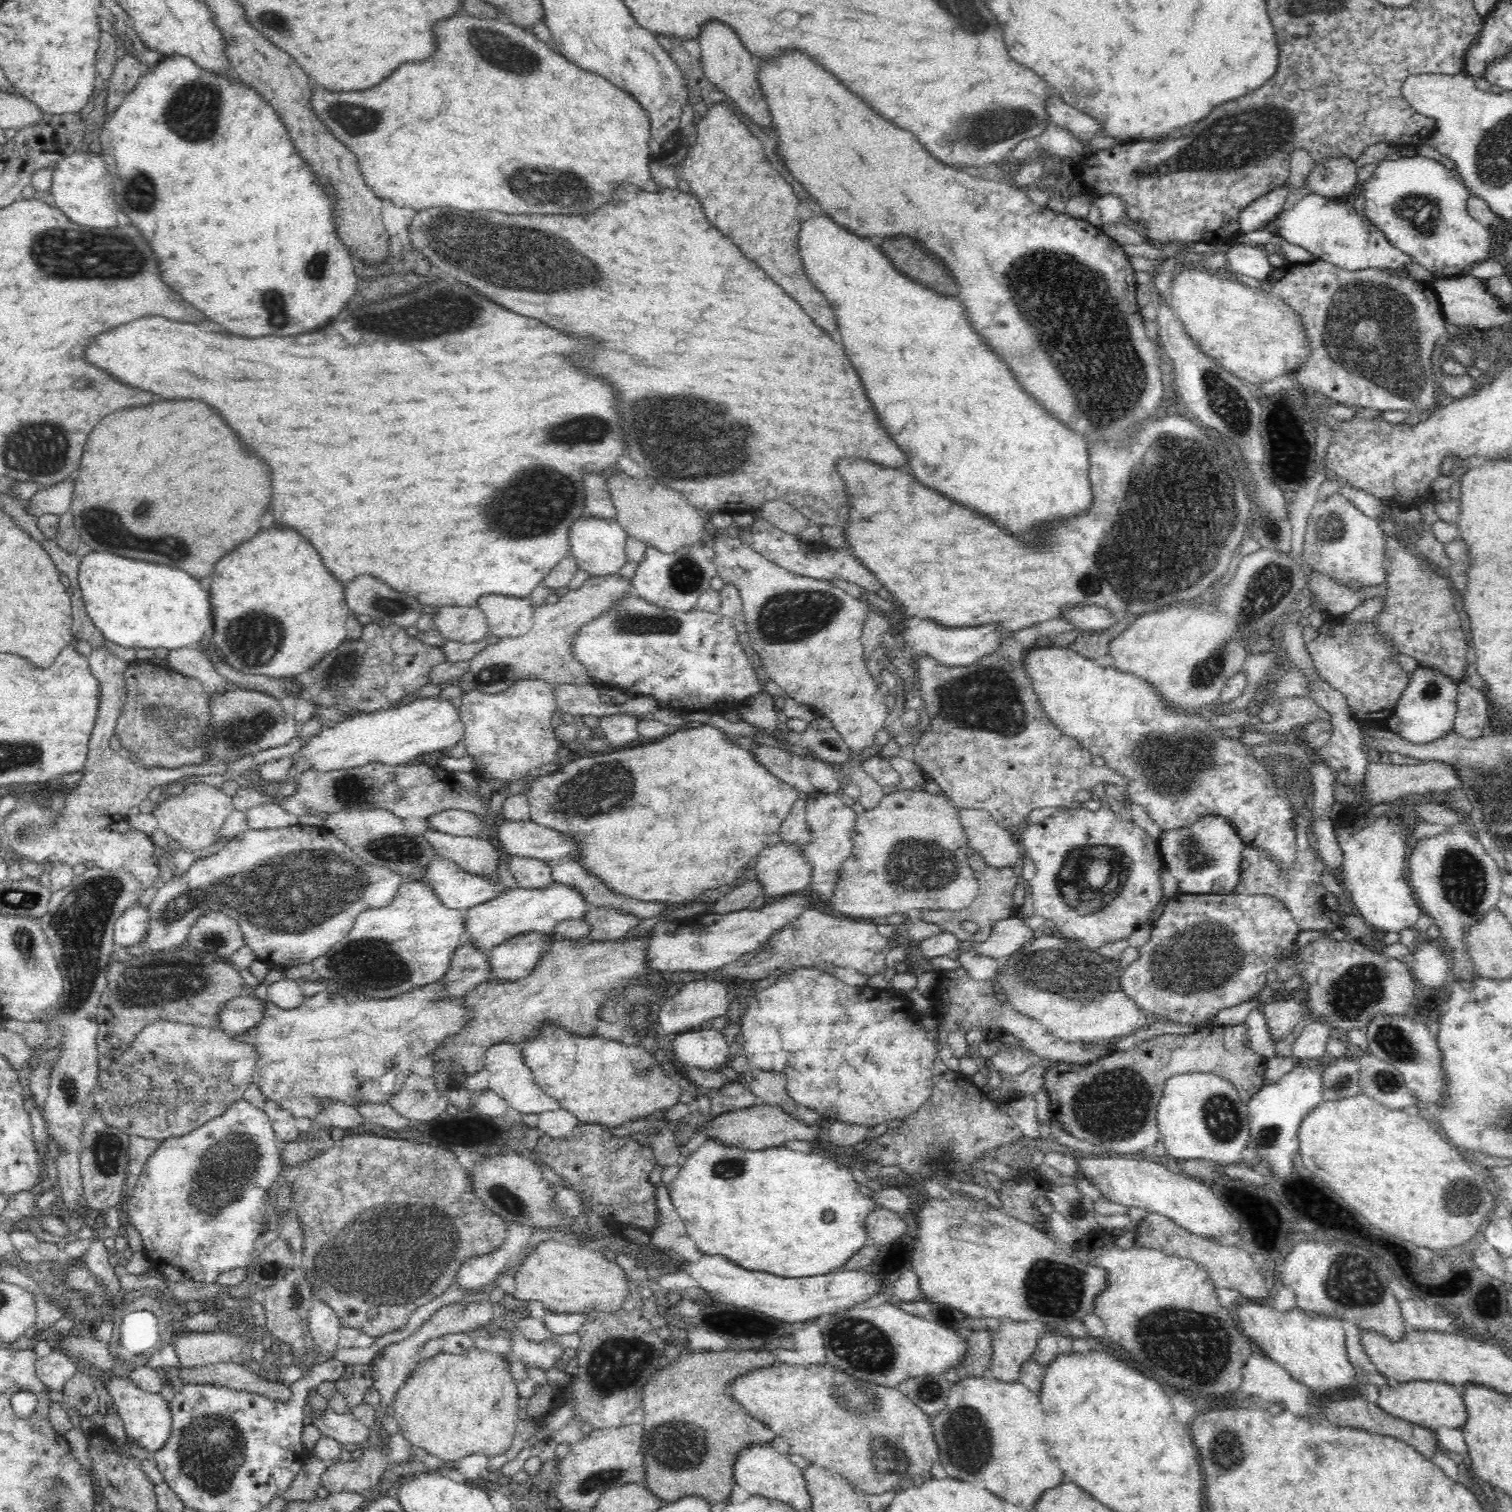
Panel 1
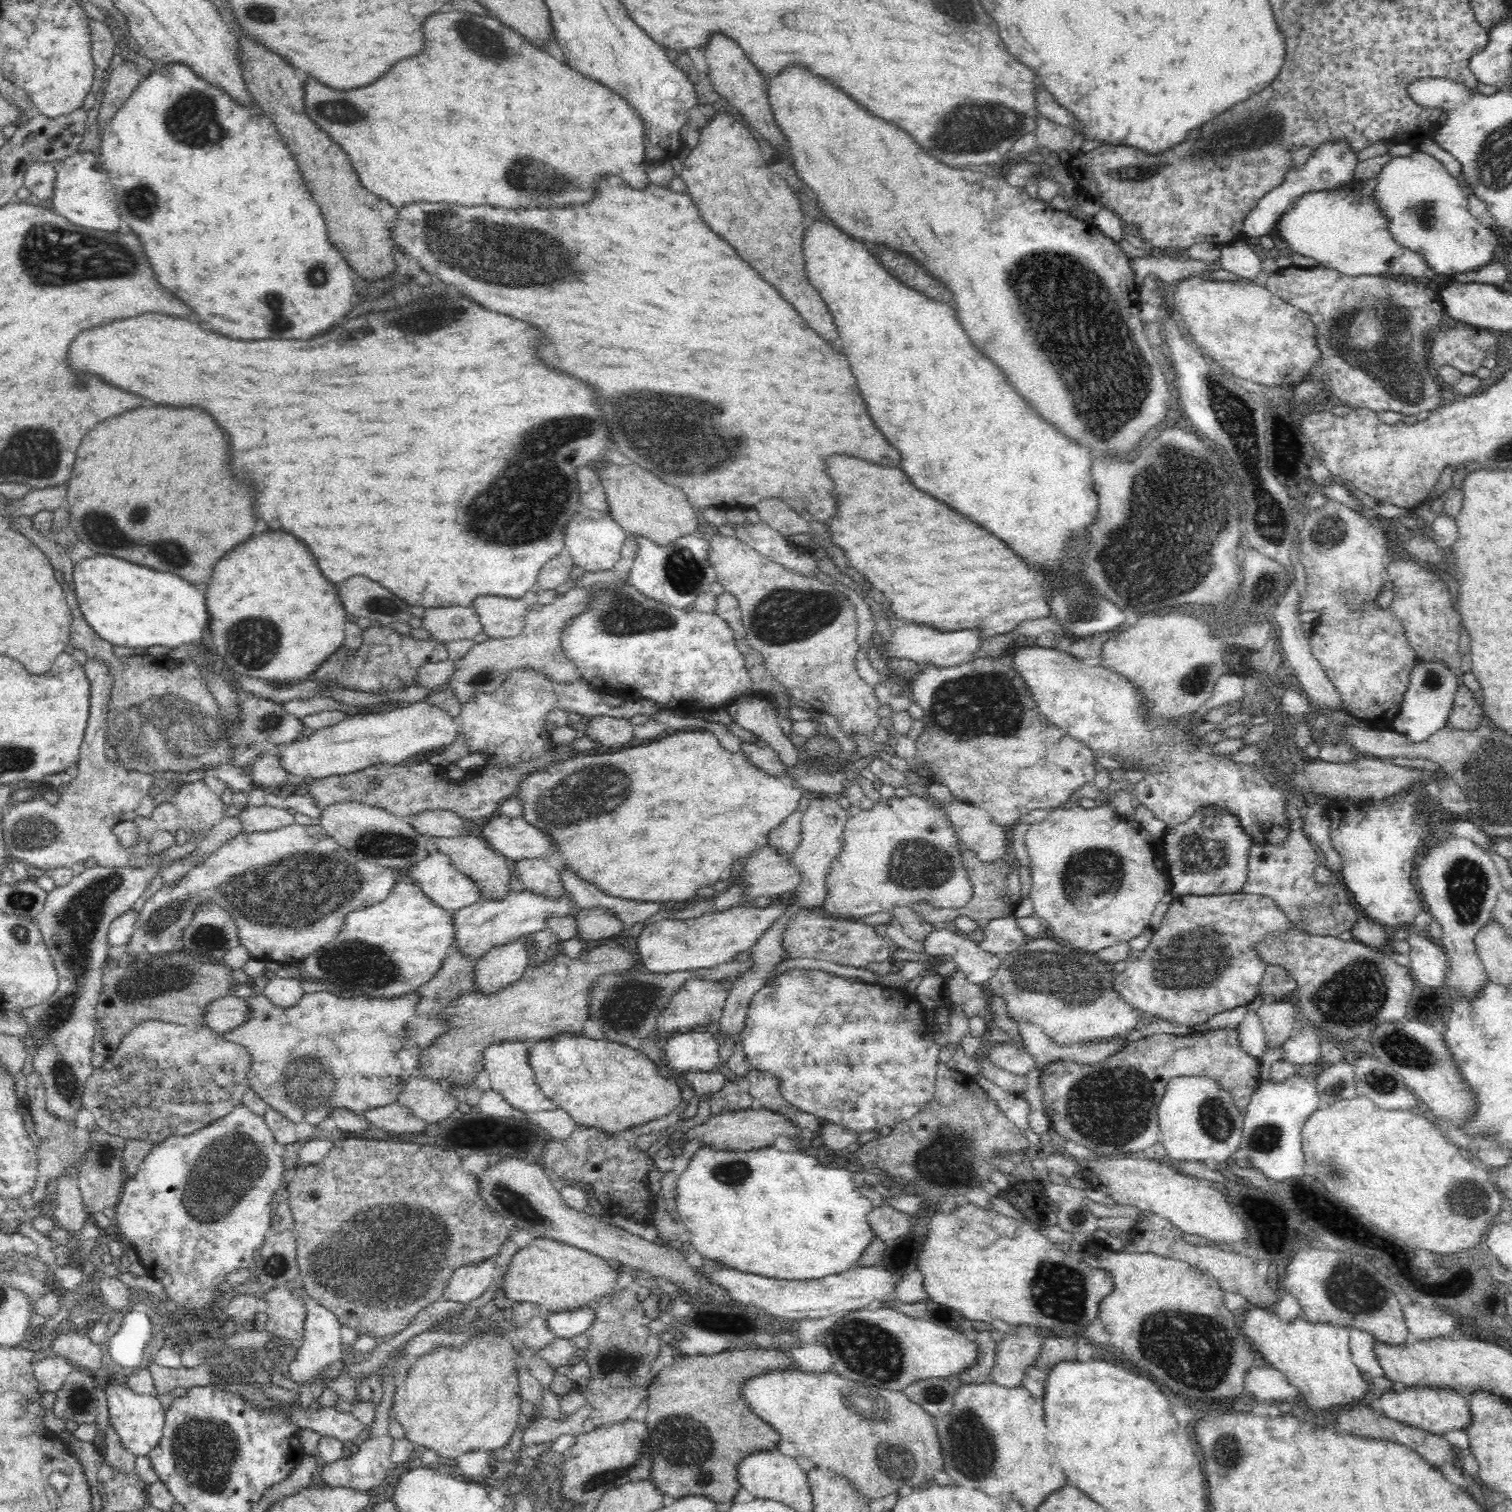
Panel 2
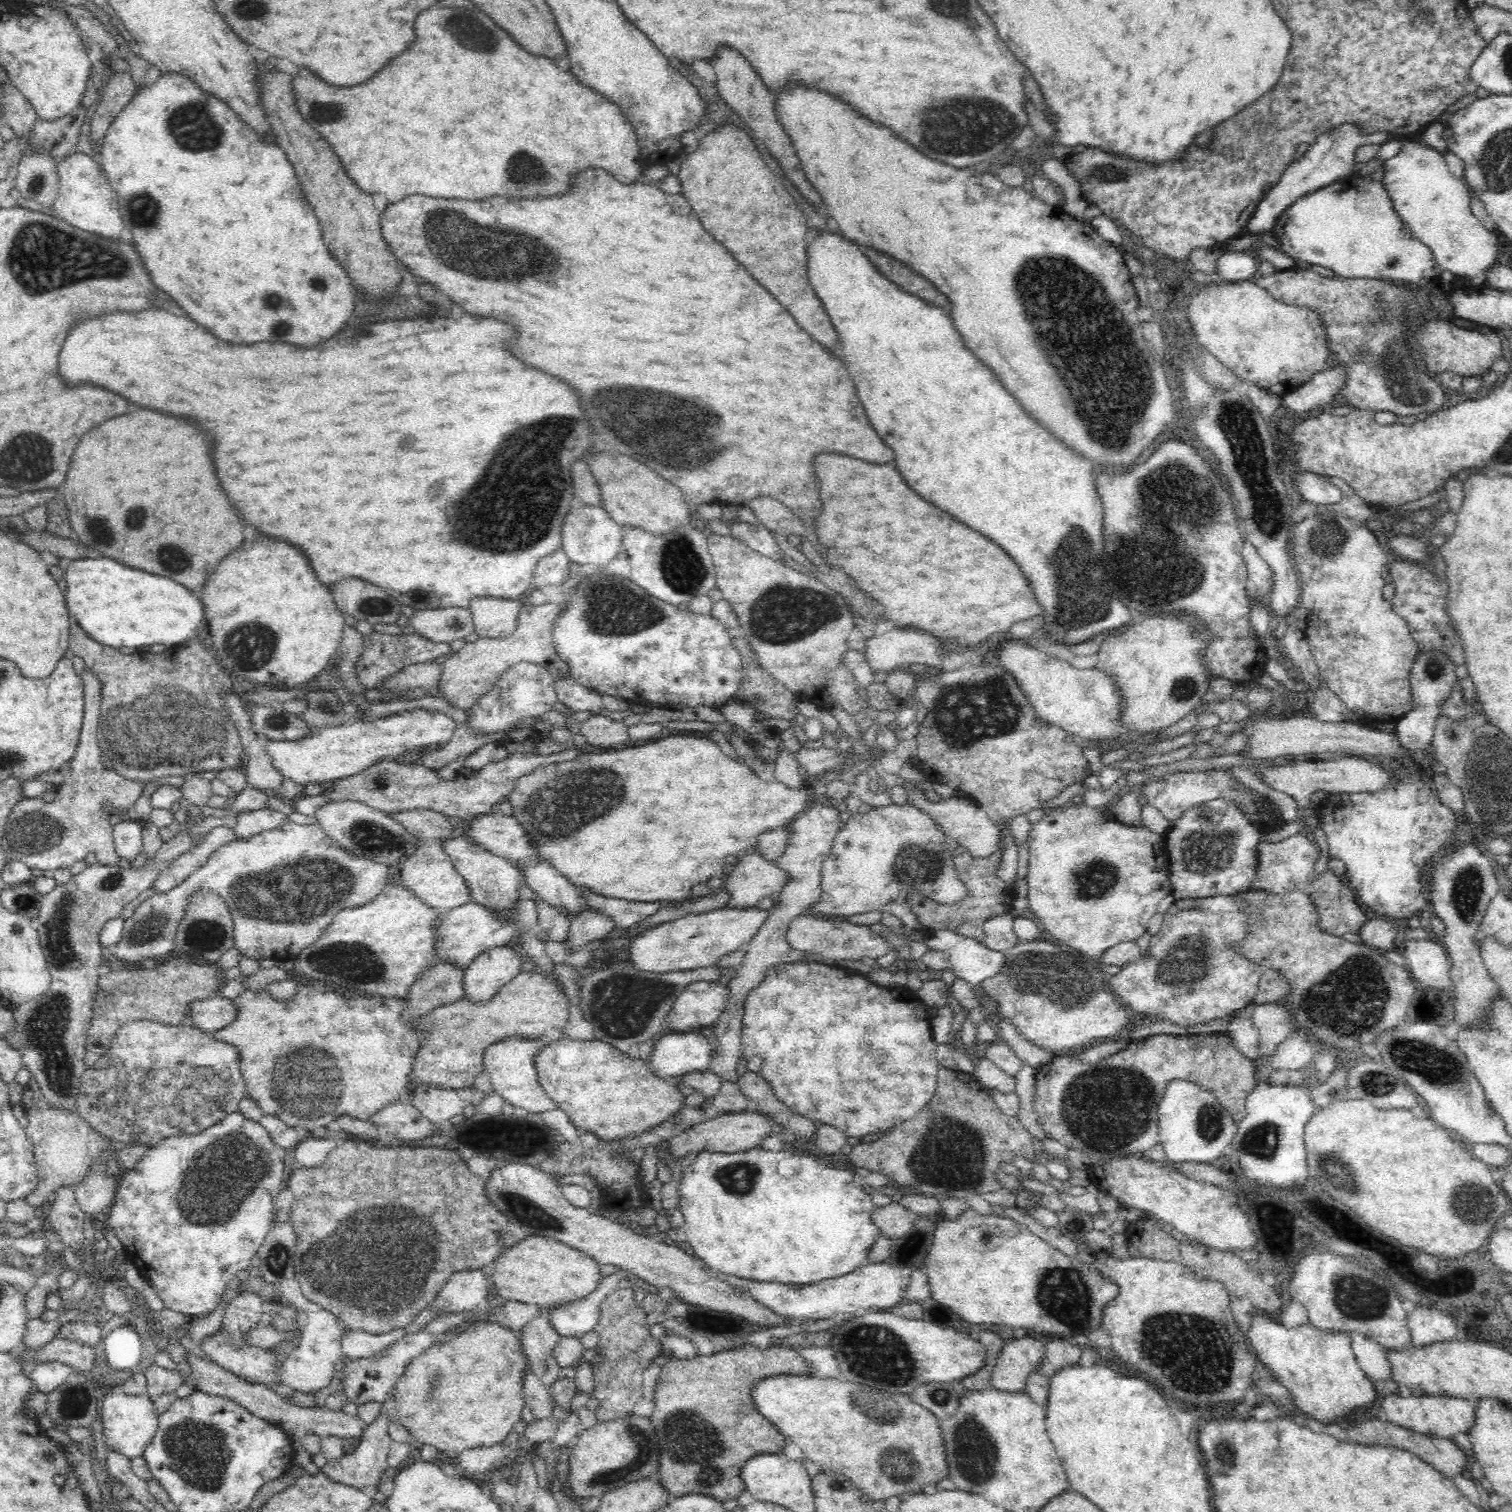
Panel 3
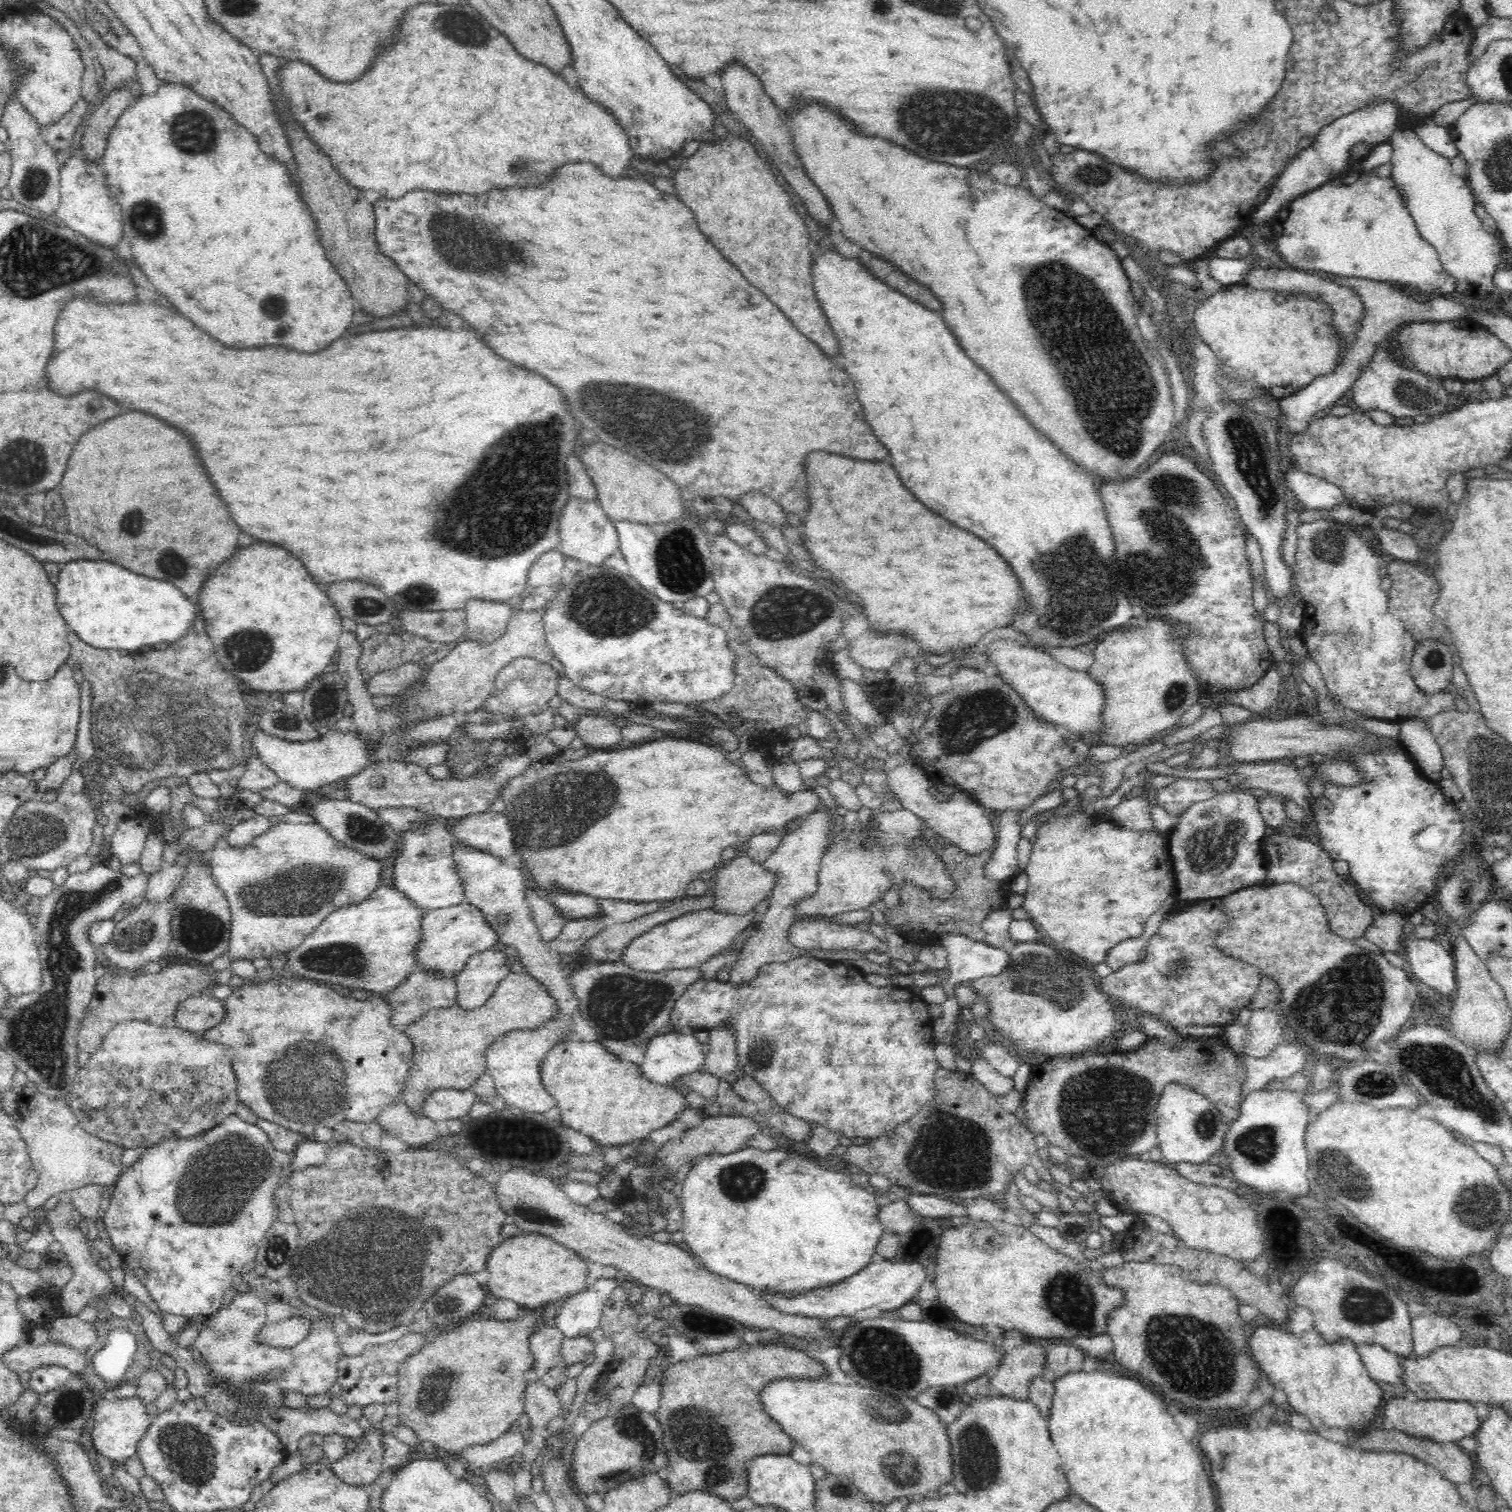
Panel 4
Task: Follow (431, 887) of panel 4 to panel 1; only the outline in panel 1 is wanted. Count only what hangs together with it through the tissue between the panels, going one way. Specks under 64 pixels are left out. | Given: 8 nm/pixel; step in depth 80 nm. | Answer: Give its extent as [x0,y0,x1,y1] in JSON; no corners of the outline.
[419,858,507,912]

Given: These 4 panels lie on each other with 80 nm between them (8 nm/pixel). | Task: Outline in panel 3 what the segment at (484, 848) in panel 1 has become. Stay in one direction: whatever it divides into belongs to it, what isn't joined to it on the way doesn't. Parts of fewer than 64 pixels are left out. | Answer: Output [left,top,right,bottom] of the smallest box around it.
[443,835,524,920]

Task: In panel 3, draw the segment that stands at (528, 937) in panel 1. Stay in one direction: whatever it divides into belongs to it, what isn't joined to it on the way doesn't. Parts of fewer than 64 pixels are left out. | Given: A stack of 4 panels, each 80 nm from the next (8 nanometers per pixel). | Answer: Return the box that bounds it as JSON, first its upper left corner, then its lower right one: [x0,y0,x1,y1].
[464,946,520,1002]

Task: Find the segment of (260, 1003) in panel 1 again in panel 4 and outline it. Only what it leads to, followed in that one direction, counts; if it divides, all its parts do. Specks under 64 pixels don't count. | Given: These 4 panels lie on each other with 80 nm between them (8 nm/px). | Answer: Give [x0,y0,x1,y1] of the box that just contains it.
[174,995,226,1034]

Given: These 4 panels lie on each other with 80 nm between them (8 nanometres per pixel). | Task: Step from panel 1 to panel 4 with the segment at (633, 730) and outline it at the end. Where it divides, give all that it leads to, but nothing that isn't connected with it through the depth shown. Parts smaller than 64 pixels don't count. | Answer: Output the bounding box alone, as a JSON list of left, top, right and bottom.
[573,715,622,748]

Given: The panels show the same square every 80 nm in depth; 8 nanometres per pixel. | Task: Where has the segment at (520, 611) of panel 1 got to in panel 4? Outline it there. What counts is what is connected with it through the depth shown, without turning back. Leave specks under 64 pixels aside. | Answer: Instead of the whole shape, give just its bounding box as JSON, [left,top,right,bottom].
[466,599,517,644]

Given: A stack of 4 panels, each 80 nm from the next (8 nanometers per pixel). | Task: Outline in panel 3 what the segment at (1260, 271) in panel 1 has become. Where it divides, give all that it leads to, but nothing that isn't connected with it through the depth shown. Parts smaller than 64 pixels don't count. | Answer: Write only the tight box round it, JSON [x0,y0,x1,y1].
[1215,249,1259,281]

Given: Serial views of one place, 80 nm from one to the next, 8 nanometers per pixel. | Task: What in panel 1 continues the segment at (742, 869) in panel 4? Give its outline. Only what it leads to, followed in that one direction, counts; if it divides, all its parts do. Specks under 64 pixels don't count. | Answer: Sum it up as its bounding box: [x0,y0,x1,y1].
[752,841,813,900]

